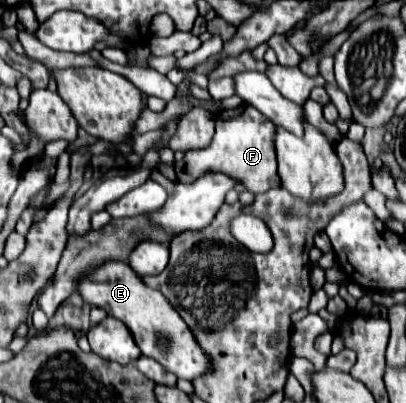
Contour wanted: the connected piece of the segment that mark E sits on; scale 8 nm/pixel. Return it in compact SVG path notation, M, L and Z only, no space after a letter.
M110 261L98 267L98 271L94 269L88 279L80 281L78 291L92 307L102 307L108 315L120 319L130 329L142 355L156 359L162 367L166 367L166 371L174 373L176 377L194 381L206 371L212 371L210 355L202 351L194 333L190 331L190 327L186 327L174 305L158 289L144 285L128 263Z

